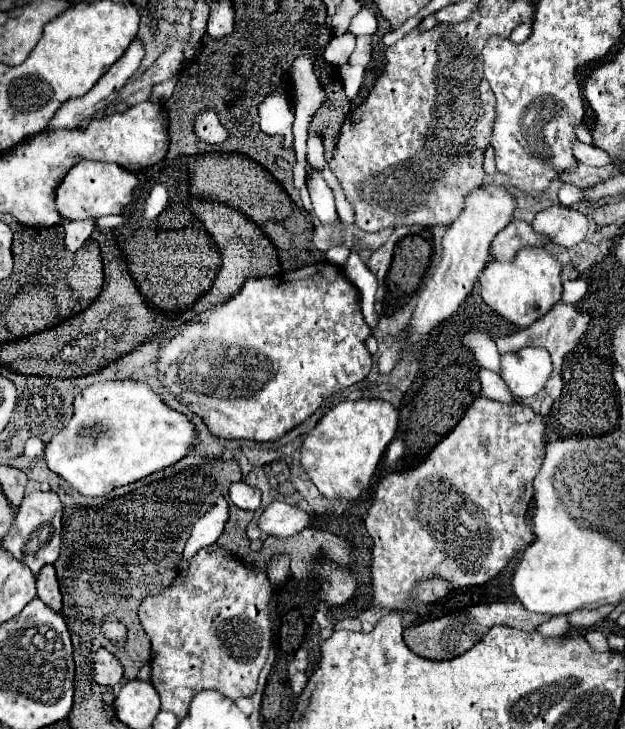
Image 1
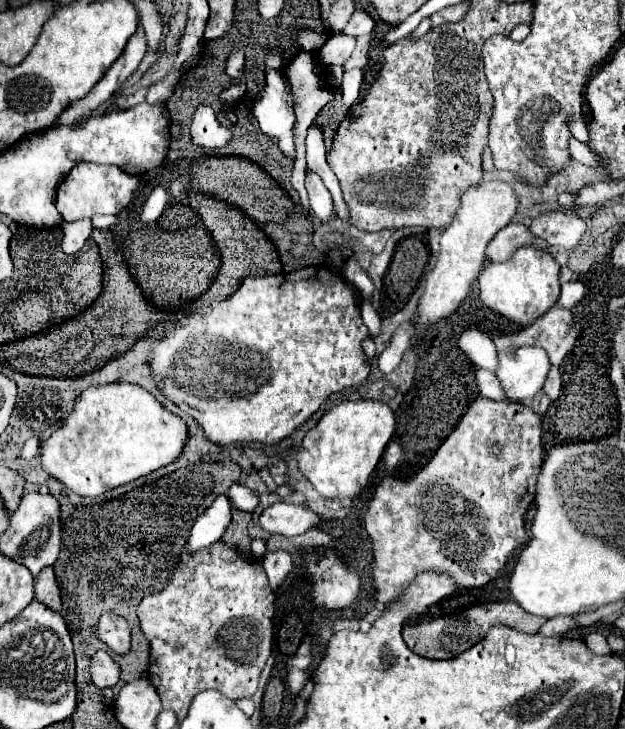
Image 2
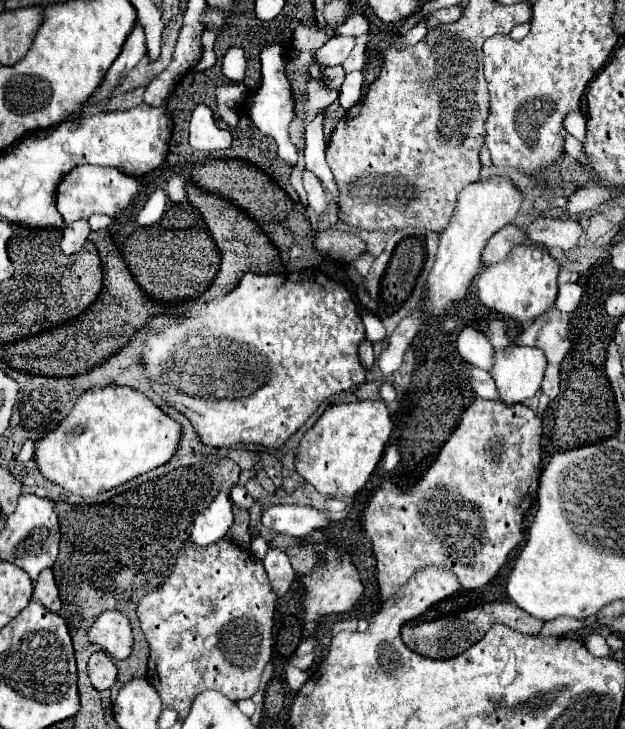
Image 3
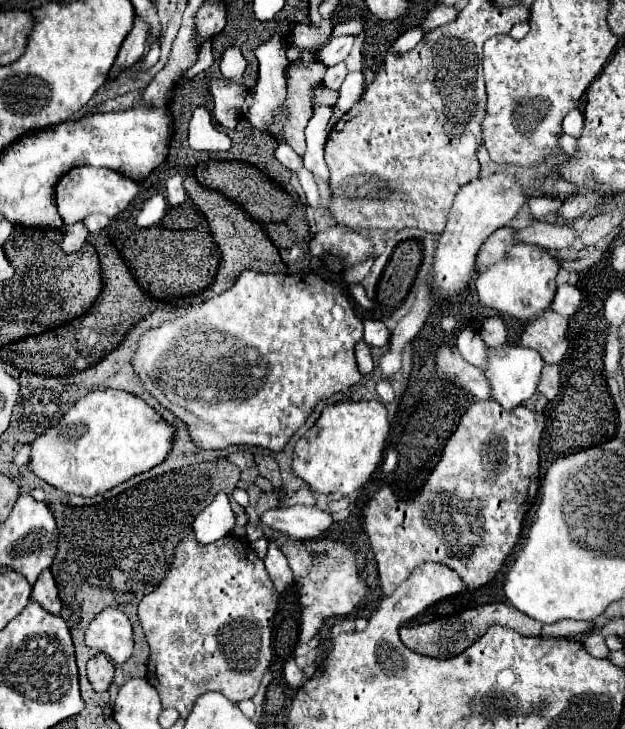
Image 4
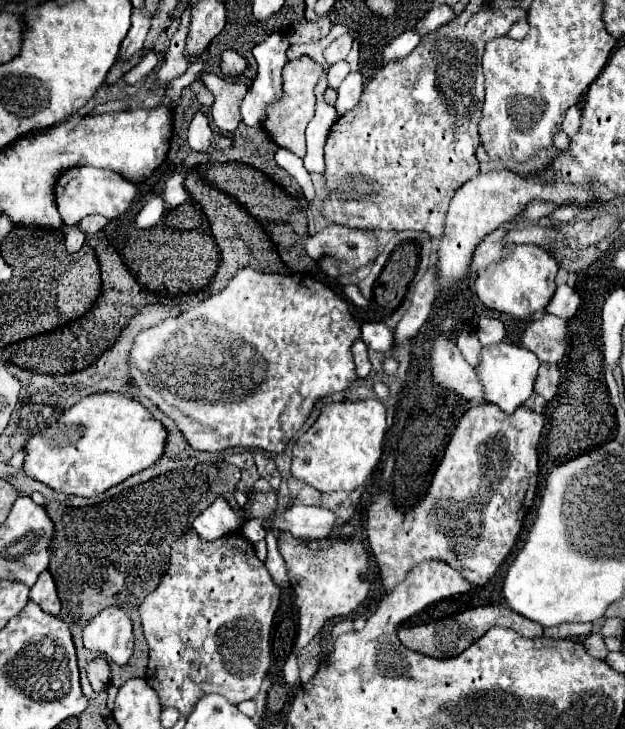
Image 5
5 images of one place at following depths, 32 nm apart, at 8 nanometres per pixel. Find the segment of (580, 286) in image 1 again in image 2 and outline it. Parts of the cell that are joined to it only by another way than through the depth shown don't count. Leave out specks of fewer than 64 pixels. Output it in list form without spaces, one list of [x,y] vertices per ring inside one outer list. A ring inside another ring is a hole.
[[[582,281],[564,282],[558,304],[564,306],[564,308],[573,310],[585,295],[586,286]]]

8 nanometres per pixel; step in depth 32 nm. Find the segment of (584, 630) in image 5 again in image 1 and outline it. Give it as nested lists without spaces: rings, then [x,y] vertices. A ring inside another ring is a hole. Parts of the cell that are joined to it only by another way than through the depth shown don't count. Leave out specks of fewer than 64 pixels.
[[[554,616],[548,622],[544,622],[544,624],[538,626],[538,632],[542,636],[564,636],[566,630],[568,630],[566,616]]]

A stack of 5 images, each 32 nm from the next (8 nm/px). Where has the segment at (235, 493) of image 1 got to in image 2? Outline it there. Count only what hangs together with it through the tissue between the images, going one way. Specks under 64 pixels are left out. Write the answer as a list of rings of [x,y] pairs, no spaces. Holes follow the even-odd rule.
[[[236,482],[232,484],[232,488],[228,490],[228,496],[232,500],[232,504],[238,508],[238,510],[254,510],[258,504],[260,504],[260,496],[258,492],[250,490],[248,486]]]

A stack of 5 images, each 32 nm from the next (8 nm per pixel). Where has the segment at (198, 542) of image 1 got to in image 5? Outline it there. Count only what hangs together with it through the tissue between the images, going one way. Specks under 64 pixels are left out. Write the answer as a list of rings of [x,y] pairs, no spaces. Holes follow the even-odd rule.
[[[218,496],[200,516],[196,516],[194,520],[194,530],[200,536],[200,540],[212,542],[220,536],[226,536],[230,532],[234,532],[236,528],[240,528],[242,520],[248,518],[246,510],[234,512],[228,504],[228,500],[224,496]]]

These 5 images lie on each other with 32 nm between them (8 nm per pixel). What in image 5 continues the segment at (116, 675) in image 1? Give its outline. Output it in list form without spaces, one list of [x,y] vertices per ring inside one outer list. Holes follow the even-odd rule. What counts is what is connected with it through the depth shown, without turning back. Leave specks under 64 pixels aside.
[[[96,656],[92,662],[88,662],[86,672],[88,672],[88,680],[90,680],[90,684],[92,684],[92,688],[94,688],[96,692],[106,690],[106,686],[108,686],[110,680],[112,680],[110,664],[108,664],[102,656]]]

